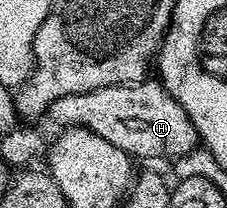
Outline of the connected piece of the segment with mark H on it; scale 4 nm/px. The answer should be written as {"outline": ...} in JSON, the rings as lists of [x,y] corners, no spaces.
{"outline":[[[158,81],[126,83],[80,95],[66,95],[51,103],[49,119],[59,129],[84,127],[91,130],[136,160],[178,161],[196,150],[201,143],[189,113],[185,113],[183,106]]]}

